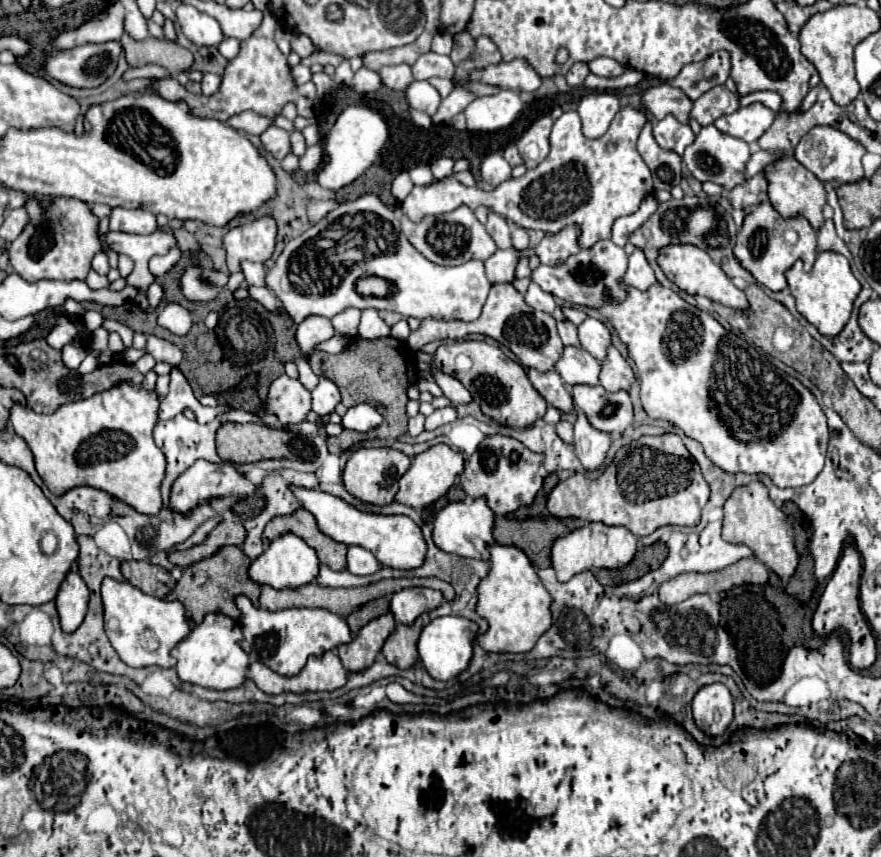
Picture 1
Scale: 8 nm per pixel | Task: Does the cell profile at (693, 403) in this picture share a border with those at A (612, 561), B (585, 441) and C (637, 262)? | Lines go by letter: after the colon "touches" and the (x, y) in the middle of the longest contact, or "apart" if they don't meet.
A: apart
B: apart
C: touches (637, 287)

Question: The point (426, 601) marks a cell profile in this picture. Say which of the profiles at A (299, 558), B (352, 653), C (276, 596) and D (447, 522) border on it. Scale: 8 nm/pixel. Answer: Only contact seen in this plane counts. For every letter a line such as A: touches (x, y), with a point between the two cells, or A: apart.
A: apart
B: touches (393, 616)
C: touches (420, 586)
D: apart

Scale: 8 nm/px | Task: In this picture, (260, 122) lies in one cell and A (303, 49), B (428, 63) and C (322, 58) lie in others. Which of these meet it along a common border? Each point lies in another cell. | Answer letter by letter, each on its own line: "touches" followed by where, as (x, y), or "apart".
A: apart
B: apart
C: apart

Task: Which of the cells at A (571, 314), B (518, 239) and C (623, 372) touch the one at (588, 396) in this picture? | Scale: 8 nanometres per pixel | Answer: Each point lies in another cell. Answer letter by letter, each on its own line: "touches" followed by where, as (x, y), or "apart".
A: apart
B: apart
C: touches (611, 391)

